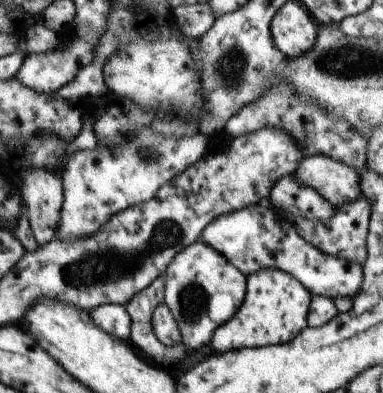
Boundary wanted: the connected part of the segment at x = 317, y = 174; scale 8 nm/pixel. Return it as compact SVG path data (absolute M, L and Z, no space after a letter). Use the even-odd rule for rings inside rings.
M325 154L305 157L294 176L301 186L313 188L335 208L359 200L362 194L359 172Z

